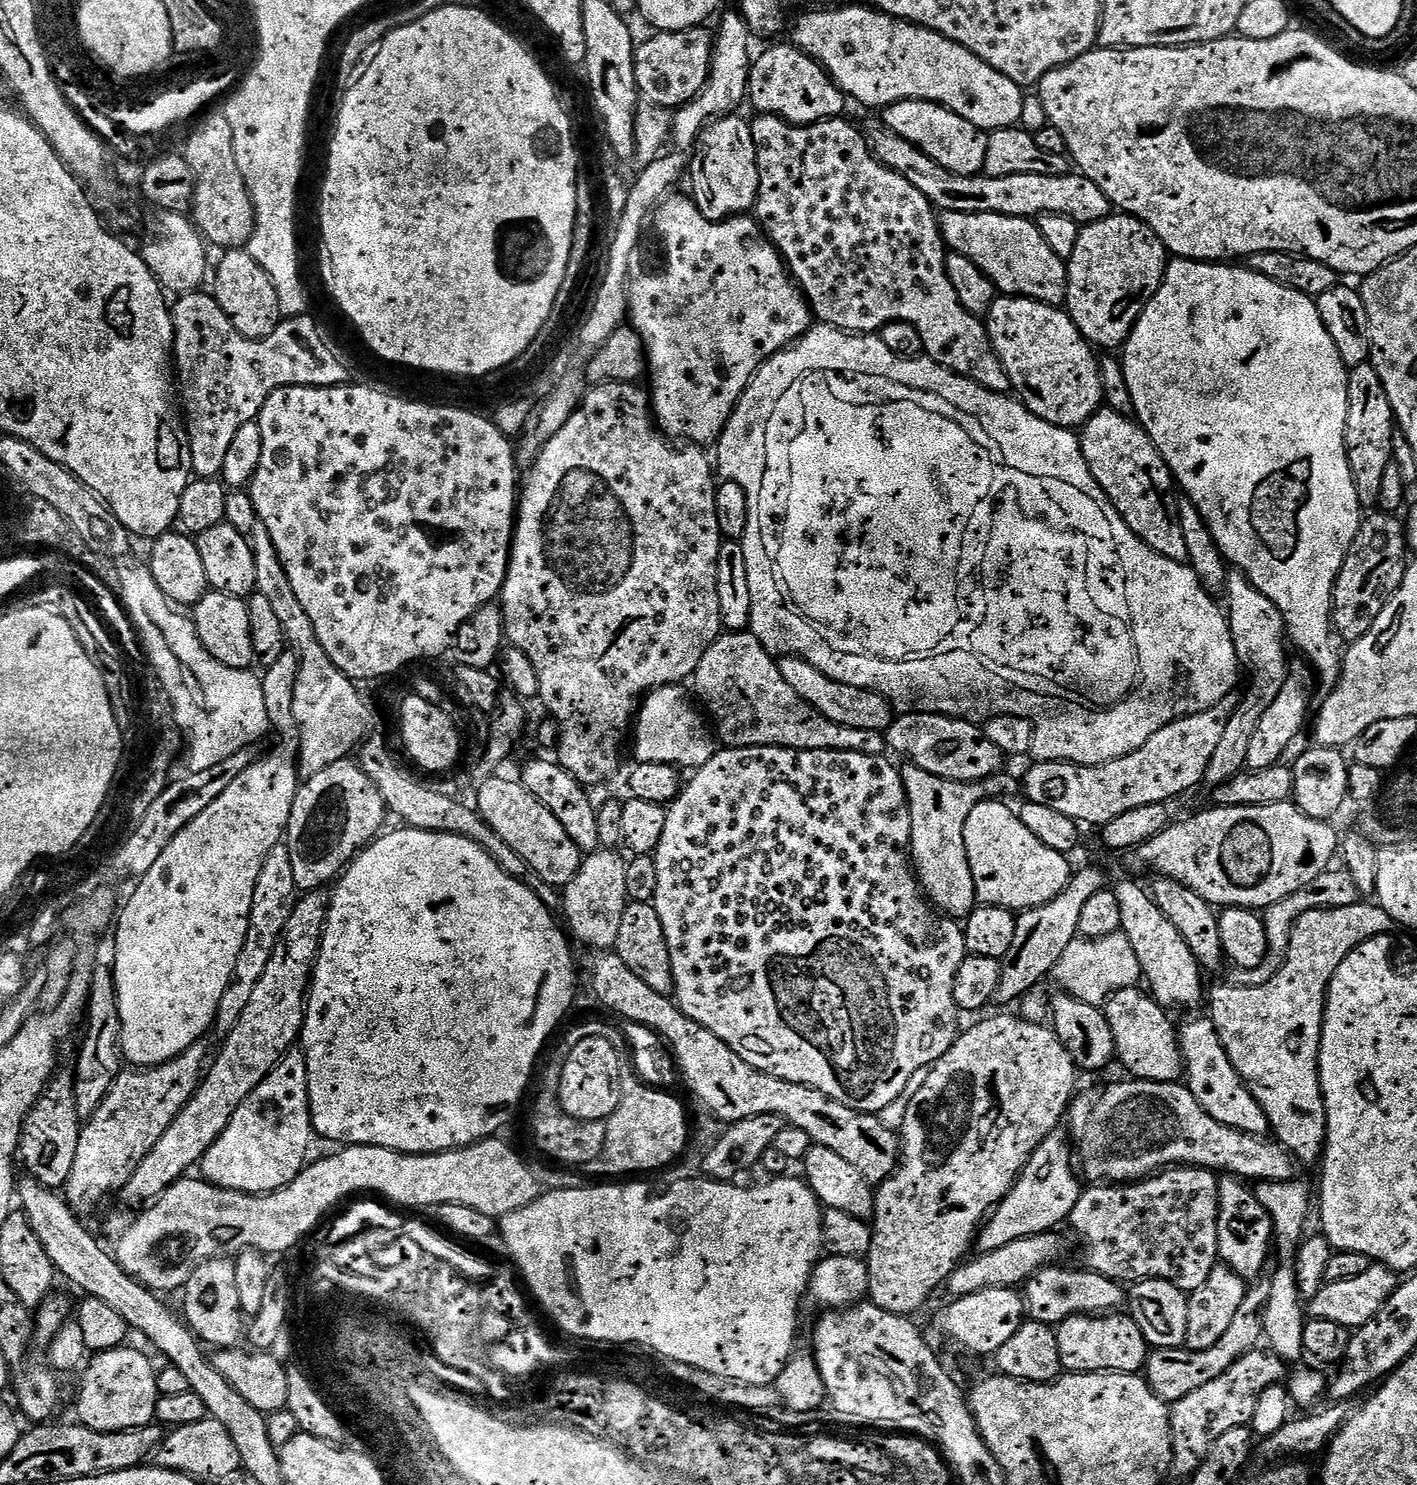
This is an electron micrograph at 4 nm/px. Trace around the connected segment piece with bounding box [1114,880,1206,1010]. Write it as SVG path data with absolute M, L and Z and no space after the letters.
M1120 880L1114 885L1118 907L1122 910L1122 931L1130 938L1134 954L1138 954L1138 966L1143 983L1153 1000L1157 1000L1166 1010L1172 1008L1192 1008L1206 996L1206 984L1200 981L1202 969L1199 962L1190 954L1186 938L1178 934L1178 926L1158 910L1149 889L1132 880Z

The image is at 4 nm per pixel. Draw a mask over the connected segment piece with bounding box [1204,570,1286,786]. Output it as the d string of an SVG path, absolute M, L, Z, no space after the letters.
M1235 570L1229 571L1223 595L1228 596L1226 615L1232 631L1236 657L1242 669L1242 691L1239 693L1238 706L1230 722L1226 722L1226 731L1222 733L1218 747L1210 757L1210 766L1204 775L1205 781L1209 785L1212 783L1212 786L1222 785L1239 772L1245 771L1248 762L1246 754L1250 751L1254 730L1258 730L1262 714L1270 710L1270 702L1274 702L1278 690L1286 679L1284 673L1286 629L1278 606L1274 606L1274 602L1270 602L1270 598L1262 594L1262 590L1255 588L1246 578L1246 574Z

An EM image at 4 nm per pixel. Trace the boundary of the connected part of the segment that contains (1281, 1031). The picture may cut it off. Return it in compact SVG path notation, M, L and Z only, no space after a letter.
M1357 902L1337 908L1311 908L1292 927L1285 962L1264 984L1239 988L1236 984L1211 985L1206 1004L1212 1007L1210 1019L1234 1070L1254 1094L1268 1119L1271 1135L1292 1153L1297 1165L1321 1163L1328 1139L1328 1119L1320 1085L1320 1039L1324 1029L1324 1001L1328 987L1342 962L1359 946L1375 936L1393 931L1392 919L1375 902Z

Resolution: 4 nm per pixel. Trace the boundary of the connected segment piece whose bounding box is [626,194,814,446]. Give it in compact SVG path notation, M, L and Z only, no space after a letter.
M676 195L665 199L662 214L662 223L672 244L669 280L664 284L641 282L636 288L628 288L626 316L644 344L646 372L649 377L652 375L650 407L657 429L669 438L692 446L712 446L724 433L726 422L754 374L771 356L791 348L805 336L813 327L814 317L779 250L774 246L768 248L768 237L759 223L748 218L708 220L691 195Z

